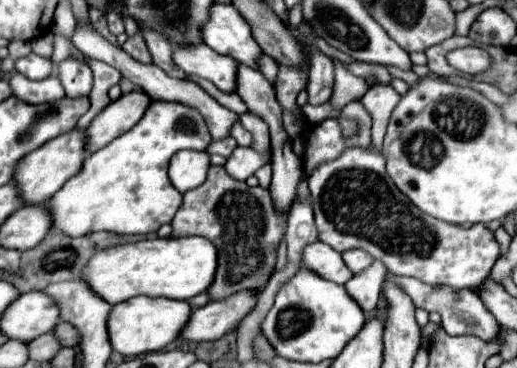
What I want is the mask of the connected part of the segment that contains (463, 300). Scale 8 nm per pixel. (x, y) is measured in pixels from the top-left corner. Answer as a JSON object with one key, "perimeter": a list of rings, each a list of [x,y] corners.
{"perimeter":[[[391,275],[391,279],[407,291],[407,295],[413,299],[415,307],[421,307],[425,311],[437,311],[441,315],[441,325],[443,325],[447,335],[453,335],[453,337],[475,335],[483,341],[497,339],[499,325],[497,325],[495,317],[491,315],[491,311],[483,305],[483,301],[479,299],[477,293],[473,293],[473,291],[449,291],[449,287],[433,287],[433,285],[425,285],[425,283],[417,281],[417,279],[397,277],[397,275]]]}

